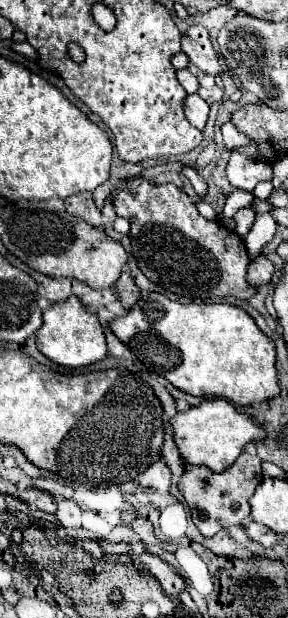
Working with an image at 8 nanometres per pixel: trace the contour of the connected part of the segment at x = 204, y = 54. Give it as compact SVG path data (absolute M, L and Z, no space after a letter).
M189 26L181 36L181 52L189 56L191 64L209 74L219 74L221 66L217 64L215 50L209 40L209 32L203 26Z

